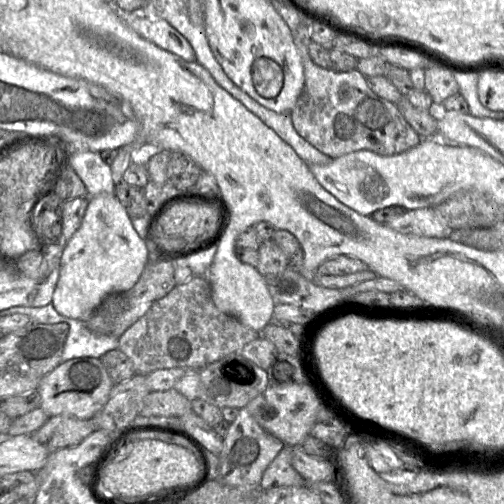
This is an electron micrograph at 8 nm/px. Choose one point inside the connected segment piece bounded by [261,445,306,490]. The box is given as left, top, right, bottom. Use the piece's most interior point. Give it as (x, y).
(280, 473)

